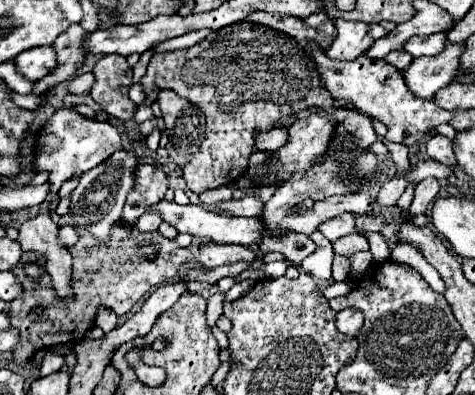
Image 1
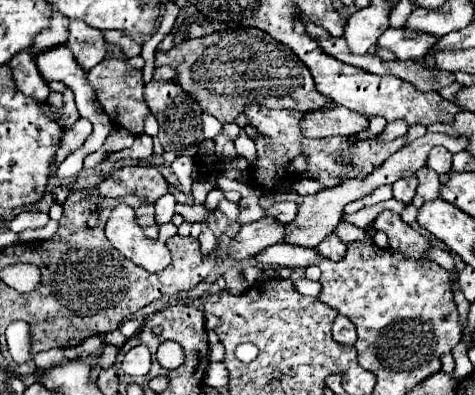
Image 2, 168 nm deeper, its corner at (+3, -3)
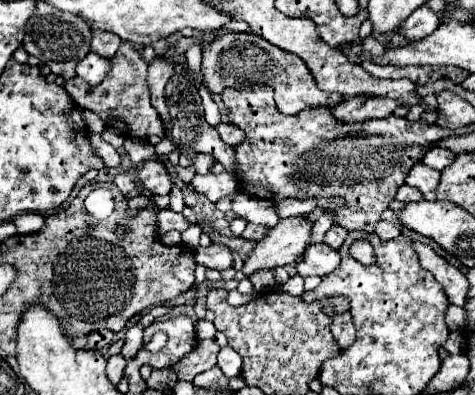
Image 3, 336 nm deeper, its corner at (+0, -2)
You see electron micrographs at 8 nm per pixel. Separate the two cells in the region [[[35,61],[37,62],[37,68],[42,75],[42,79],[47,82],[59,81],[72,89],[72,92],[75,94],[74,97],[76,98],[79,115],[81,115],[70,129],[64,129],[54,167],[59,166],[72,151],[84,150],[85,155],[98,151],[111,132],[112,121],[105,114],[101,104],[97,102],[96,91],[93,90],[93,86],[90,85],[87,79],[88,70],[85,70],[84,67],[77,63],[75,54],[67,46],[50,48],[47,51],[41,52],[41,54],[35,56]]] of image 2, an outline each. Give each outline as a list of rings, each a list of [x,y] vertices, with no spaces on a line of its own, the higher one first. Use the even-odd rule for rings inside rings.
[[[67,46],[50,48],[47,51],[41,52],[41,54],[35,56],[35,61],[37,62],[37,68],[42,75],[42,79],[47,82],[59,81],[65,83],[67,87],[72,89],[72,92],[75,94],[74,97],[76,98],[77,109],[79,115],[81,115],[80,117],[88,119],[93,124],[93,130],[80,147],[80,150],[84,150],[85,155],[98,151],[111,132],[112,121],[111,118],[105,114],[101,104],[97,102],[97,97],[95,96],[96,91],[93,90],[93,86],[90,85],[87,79],[88,70],[85,70],[84,67],[81,67],[81,65],[77,63],[75,54],[71,52]]]
[[[79,117],[70,129],[64,129],[63,137],[61,137],[61,143],[59,143],[59,149],[57,150],[57,157],[55,158],[55,168],[69,156],[70,152],[80,150],[80,147],[93,130],[92,125],[88,119]]]

